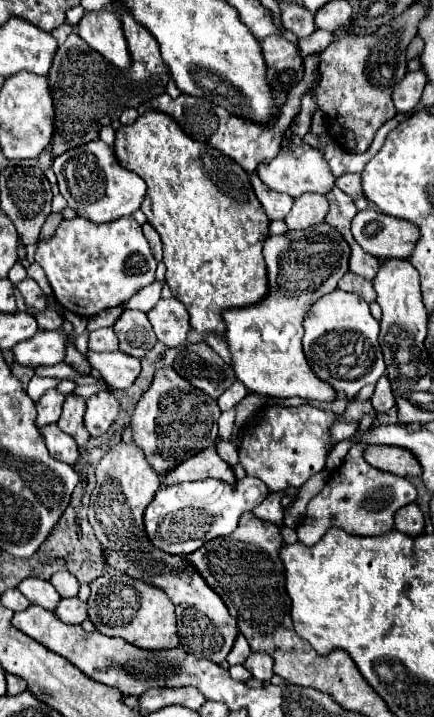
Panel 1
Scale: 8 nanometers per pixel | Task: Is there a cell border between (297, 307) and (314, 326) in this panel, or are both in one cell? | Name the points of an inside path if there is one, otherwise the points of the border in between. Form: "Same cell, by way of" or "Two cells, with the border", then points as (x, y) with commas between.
Two cells, with the border (335, 290), (330, 294), (321, 296), (309, 308), (308, 314), (305, 314), (302, 321), (304, 328), (302, 347), (310, 366)

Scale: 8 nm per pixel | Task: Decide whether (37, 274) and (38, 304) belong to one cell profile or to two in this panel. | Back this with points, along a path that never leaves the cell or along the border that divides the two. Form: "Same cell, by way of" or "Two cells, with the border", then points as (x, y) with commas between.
Two cells, with the border (28, 277), (33, 278), (38, 283), (38, 286), (43, 290), (43, 293), (48, 297)

